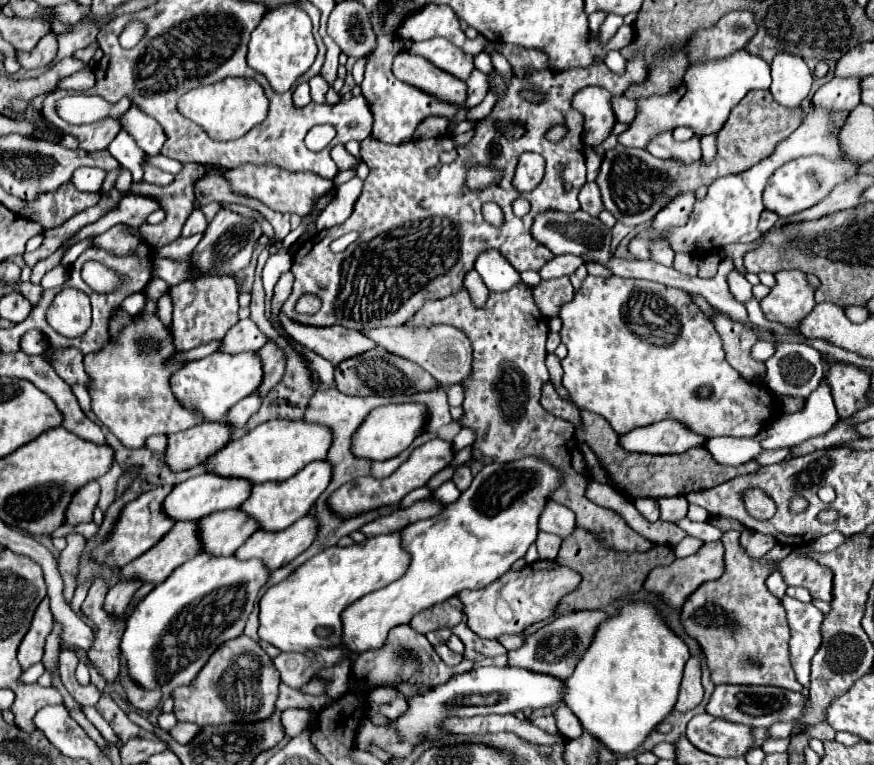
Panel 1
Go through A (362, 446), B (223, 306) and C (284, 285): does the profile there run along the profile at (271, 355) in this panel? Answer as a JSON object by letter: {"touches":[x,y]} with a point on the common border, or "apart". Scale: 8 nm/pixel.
{"A":"apart","B":"apart","C":"apart"}

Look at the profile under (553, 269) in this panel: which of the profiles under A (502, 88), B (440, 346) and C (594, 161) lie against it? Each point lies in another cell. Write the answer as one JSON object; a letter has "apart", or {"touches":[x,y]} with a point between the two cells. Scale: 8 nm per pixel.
{"A":{"touches":[546,263]},"B":"apart","C":"apart"}

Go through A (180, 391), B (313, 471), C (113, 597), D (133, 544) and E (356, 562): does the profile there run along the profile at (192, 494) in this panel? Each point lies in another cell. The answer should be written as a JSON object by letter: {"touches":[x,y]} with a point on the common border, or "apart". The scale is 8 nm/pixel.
{"A":"apart","B":{"touches":[247,496]},"C":"apart","D":{"touches":[162,505]},"E":"apart"}

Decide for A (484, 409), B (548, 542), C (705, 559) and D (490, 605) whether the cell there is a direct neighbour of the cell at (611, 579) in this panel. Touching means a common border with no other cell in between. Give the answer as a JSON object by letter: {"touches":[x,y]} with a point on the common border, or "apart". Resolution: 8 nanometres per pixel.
{"A":{"touches":[612,548]},"B":{"touches":[559,549]},"C":{"touches":[656,567]},"D":{"touches":[574,589]}}

